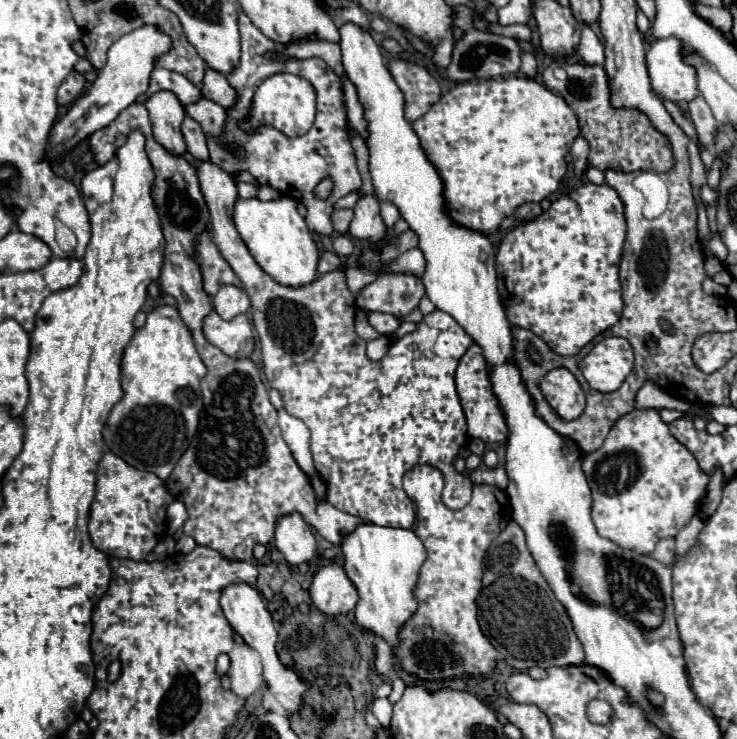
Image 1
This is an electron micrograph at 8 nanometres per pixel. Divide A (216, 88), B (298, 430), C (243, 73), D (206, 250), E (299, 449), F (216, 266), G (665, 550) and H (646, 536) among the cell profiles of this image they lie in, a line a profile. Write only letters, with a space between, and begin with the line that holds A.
A
B E
C
D F
G
H

